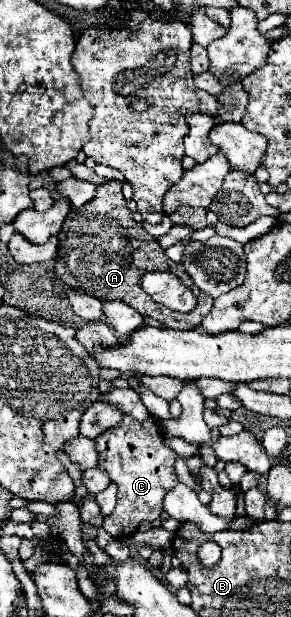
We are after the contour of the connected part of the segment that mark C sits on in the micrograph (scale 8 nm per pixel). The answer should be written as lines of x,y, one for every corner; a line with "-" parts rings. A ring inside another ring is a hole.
123,416
119,426
109,428
95,440
99,452
99,468
109,474
109,478
119,486
117,506
113,514
103,520
103,528
123,540
131,536
141,522
157,520
163,510
163,498
169,490
177,486
175,460
177,454
163,442
163,434
157,426
157,420
149,416
145,422
137,422
131,416

